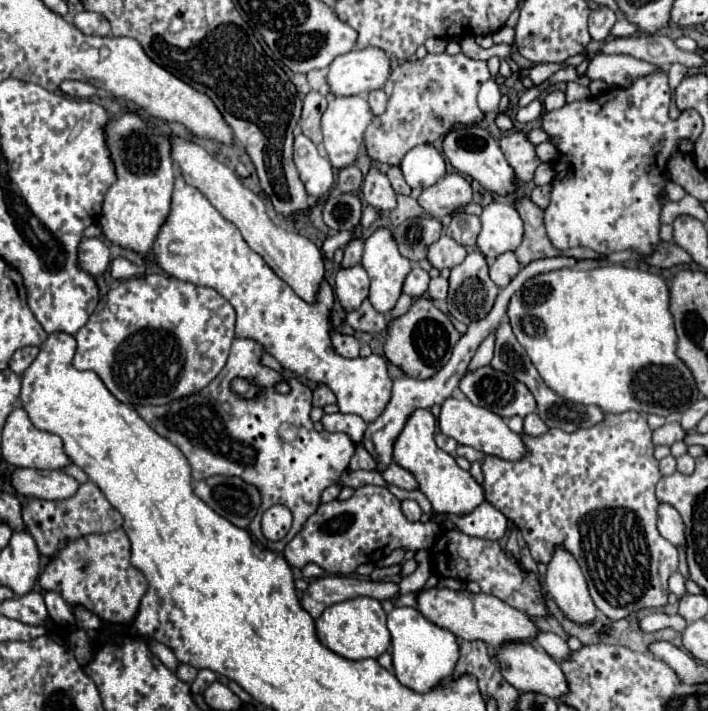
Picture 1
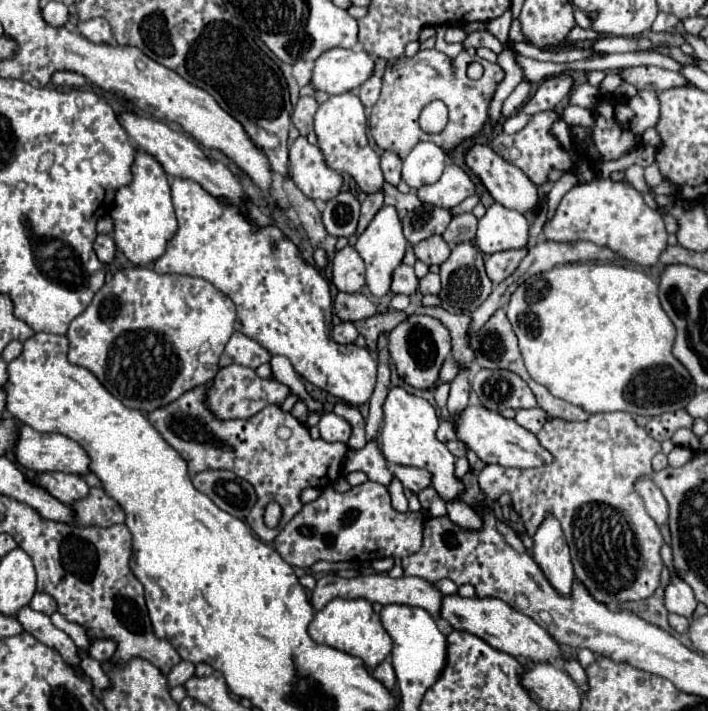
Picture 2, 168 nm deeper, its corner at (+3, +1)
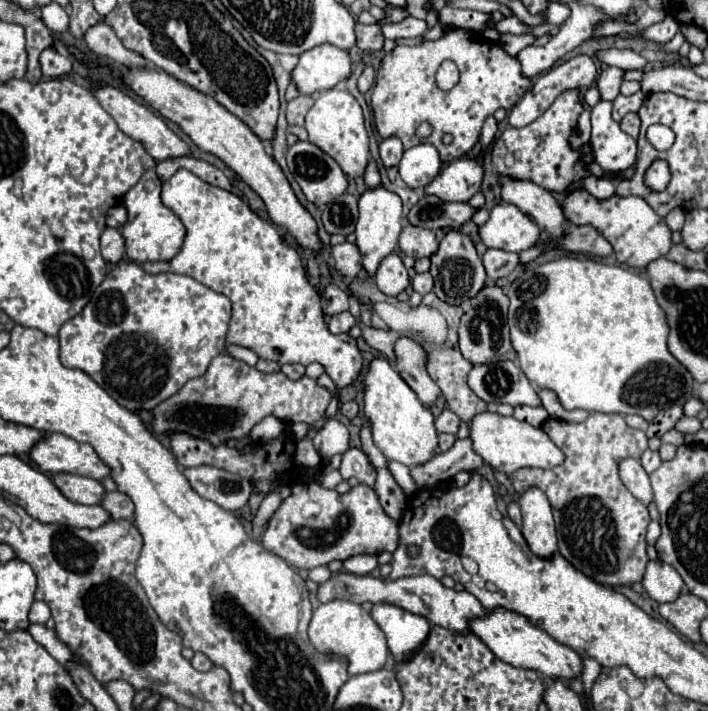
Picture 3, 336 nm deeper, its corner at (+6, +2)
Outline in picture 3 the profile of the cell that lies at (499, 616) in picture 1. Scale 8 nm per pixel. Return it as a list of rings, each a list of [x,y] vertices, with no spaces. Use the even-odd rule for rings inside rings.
[[[496,607],[488,611],[484,617],[476,617],[470,621],[470,631],[478,635],[496,657],[508,661],[510,665],[540,671],[546,679],[572,679],[580,677],[582,673],[582,659],[576,655],[574,649],[554,641],[548,633],[532,625],[524,615],[508,611],[504,607]]]

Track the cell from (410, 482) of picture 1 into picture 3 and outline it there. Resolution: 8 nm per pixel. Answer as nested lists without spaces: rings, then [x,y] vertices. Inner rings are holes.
[[[464,439],[464,441],[456,441],[452,449],[434,455],[428,463],[412,467],[412,479],[416,481],[418,491],[430,489],[440,481],[452,479],[462,469],[476,471],[478,467],[482,467],[482,463],[484,463],[482,457],[476,455],[472,449],[472,441]]]

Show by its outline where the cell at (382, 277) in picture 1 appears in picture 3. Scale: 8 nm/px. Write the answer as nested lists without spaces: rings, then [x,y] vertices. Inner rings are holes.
[[[380,185],[374,191],[364,191],[362,197],[358,199],[358,207],[360,207],[360,219],[354,231],[356,245],[362,253],[366,273],[374,277],[376,269],[380,267],[380,261],[398,247],[398,237],[402,233],[402,201],[396,193],[390,193]]]

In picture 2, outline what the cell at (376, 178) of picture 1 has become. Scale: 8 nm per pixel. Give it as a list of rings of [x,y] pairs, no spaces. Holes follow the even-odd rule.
[[[345,92],[345,94],[329,96],[329,100],[323,102],[319,106],[319,110],[315,112],[315,134],[317,134],[319,148],[321,148],[327,164],[333,170],[347,172],[349,176],[353,176],[353,180],[357,182],[357,186],[365,194],[371,194],[371,192],[383,188],[385,178],[383,178],[383,172],[379,168],[379,156],[369,146],[367,116],[365,116],[363,104],[361,104],[357,94]]]

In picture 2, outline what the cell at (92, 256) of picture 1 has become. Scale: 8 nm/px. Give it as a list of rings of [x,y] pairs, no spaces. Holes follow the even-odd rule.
[[[99,234],[97,240],[95,240],[95,252],[97,252],[97,258],[103,264],[109,264],[115,258],[117,246],[115,246],[115,242],[113,242],[113,238],[109,234]]]

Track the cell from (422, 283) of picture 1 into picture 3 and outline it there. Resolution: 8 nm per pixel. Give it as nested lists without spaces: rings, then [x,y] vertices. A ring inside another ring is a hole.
[[[396,253],[388,255],[380,263],[380,267],[376,271],[376,285],[384,295],[394,295],[394,297],[410,285],[408,271]]]

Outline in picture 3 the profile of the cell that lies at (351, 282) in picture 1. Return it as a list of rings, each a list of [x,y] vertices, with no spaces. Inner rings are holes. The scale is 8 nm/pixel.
[[[344,241],[340,245],[334,245],[332,259],[334,259],[334,269],[346,279],[354,279],[362,269],[362,255],[354,243]]]

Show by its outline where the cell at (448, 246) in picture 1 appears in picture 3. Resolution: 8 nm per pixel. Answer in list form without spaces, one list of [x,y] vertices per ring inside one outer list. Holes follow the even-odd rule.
[[[406,225],[400,233],[398,247],[400,247],[400,251],[404,251],[410,257],[422,259],[422,257],[432,257],[432,253],[436,253],[438,239],[436,239],[434,231]]]

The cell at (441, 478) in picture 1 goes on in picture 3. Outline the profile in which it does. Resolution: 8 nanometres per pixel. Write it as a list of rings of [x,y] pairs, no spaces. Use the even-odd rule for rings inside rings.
[[[374,359],[368,367],[364,413],[372,423],[374,443],[388,461],[400,461],[402,465],[414,467],[436,455],[438,433],[434,427],[434,415],[426,405],[420,403],[416,393],[404,383],[404,379],[390,367],[386,359]]]

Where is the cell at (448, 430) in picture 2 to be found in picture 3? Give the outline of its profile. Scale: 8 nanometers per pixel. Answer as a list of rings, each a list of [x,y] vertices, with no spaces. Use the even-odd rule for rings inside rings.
[[[444,409],[442,415],[436,419],[436,431],[438,433],[452,433],[452,435],[456,435],[458,425],[460,425],[460,417],[456,413],[452,413],[450,409]]]

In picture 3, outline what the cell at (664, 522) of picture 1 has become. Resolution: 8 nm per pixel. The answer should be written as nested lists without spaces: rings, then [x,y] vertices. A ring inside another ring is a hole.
[[[624,459],[620,463],[620,479],[626,485],[626,489],[646,507],[654,501],[650,477],[638,459]]]

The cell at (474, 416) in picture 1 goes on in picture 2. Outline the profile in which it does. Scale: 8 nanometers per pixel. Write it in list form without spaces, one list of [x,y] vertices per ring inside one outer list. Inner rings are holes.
[[[470,390],[467,408],[459,414],[455,424],[457,424],[457,438],[465,442],[467,448],[477,452],[477,456],[485,464],[499,464],[499,466],[511,466],[511,468],[537,468],[553,462],[551,452],[539,444],[533,432],[525,430],[515,420],[503,418],[499,412],[487,410],[473,390]]]

